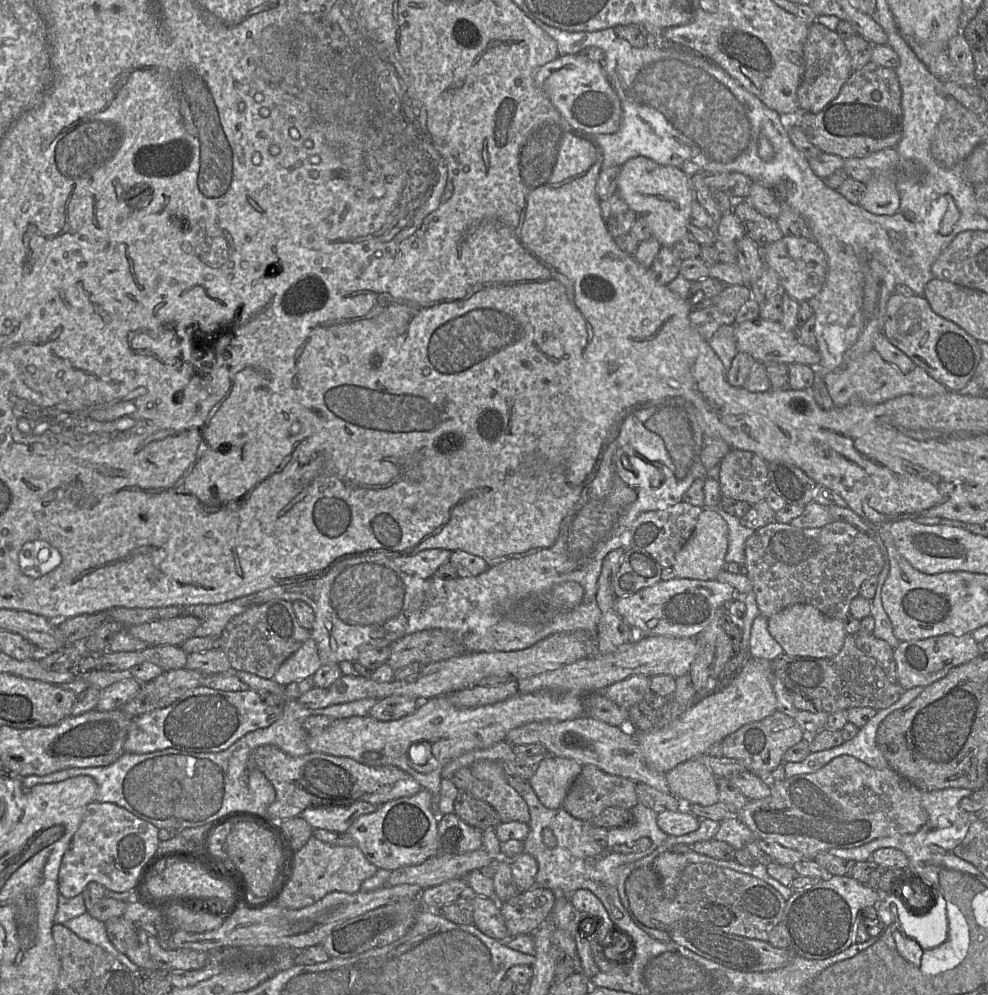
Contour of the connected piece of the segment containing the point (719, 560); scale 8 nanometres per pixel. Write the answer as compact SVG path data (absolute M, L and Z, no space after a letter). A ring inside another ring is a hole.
M703 509L698 517L695 529L675 557L672 566L676 578L696 580L714 580L726 565L725 555L728 549L728 525L715 509Z

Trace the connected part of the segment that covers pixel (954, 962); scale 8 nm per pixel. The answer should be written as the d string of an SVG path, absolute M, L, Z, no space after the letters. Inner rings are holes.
M946 903L948 938L938 947L923 950L920 971L925 975L937 975L952 969L963 961L969 947L969 927L953 903Z

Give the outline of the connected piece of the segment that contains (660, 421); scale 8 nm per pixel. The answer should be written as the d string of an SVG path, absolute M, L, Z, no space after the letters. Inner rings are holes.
M668 397L653 406L632 412L625 417L618 436L605 450L594 479L563 518L554 544L499 559L478 576L422 579L400 570L390 557L383 554L366 555L341 561L319 578L269 587L219 604L183 606L185 614L200 620L194 636L219 639L226 624L252 606L275 599L291 603L302 600L314 612L314 625L310 633L317 644L321 665L345 660L357 661L359 652L365 645L390 647L391 643L405 635L428 629L452 632L461 640L466 652L475 653L522 650L556 633L583 632L596 641L600 622L596 593L604 558L615 549L631 549L631 525L641 513L663 510L683 501L683 495L694 480L707 478L707 470L700 458L703 435L694 405L682 397ZM569 581L579 583L584 589L582 601L573 610L558 614L545 623L518 623L509 617L509 610L520 605L526 598Z

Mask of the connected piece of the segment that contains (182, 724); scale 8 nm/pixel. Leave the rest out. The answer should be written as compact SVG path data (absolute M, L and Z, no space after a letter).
M199 686L166 707L133 718L124 742L124 752L145 754L173 748L193 753L216 753L226 750L248 732L267 728L283 713L283 704L270 706L251 689L223 691Z

